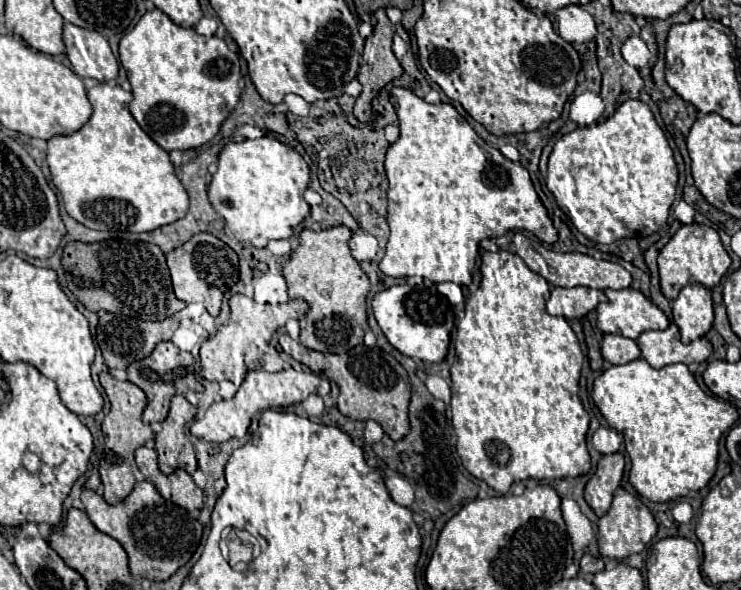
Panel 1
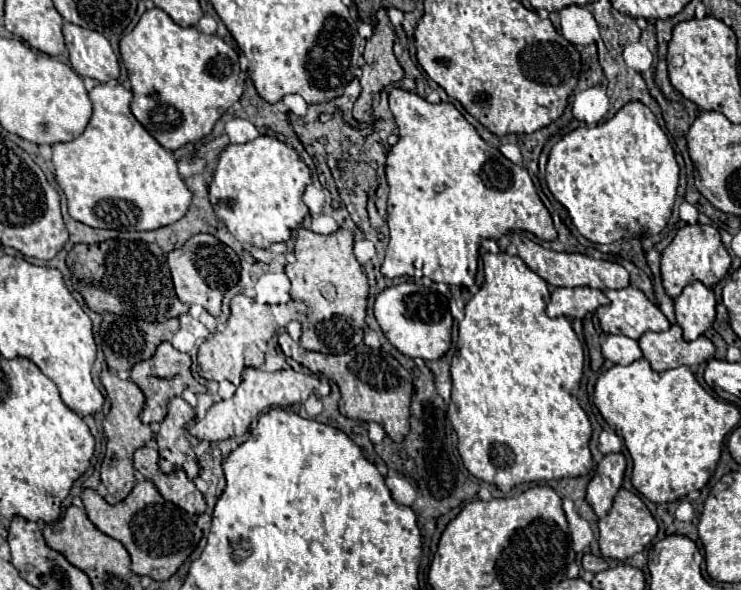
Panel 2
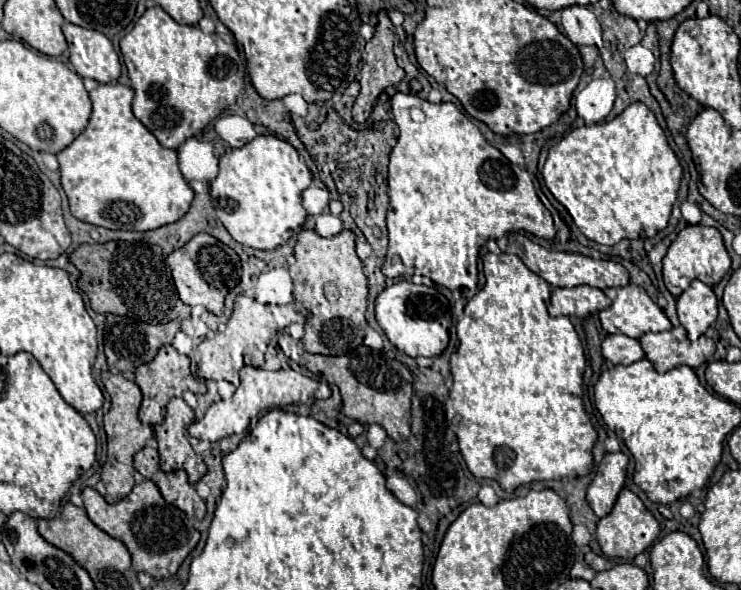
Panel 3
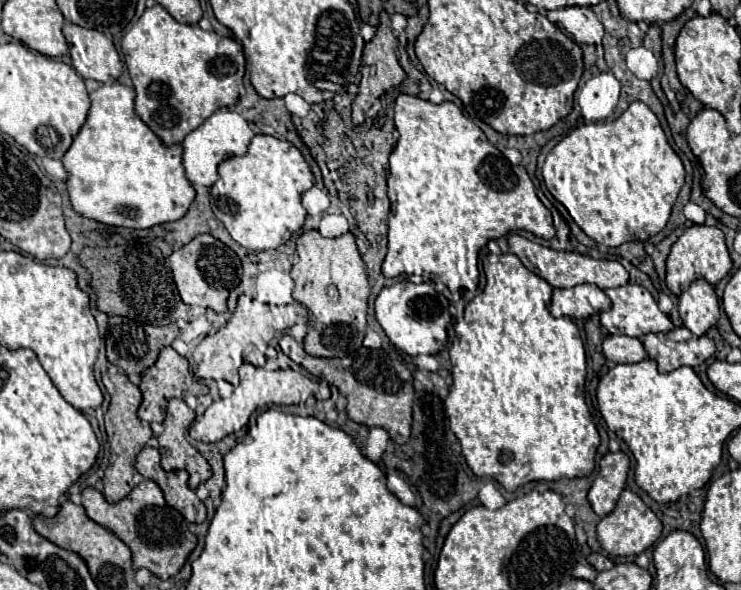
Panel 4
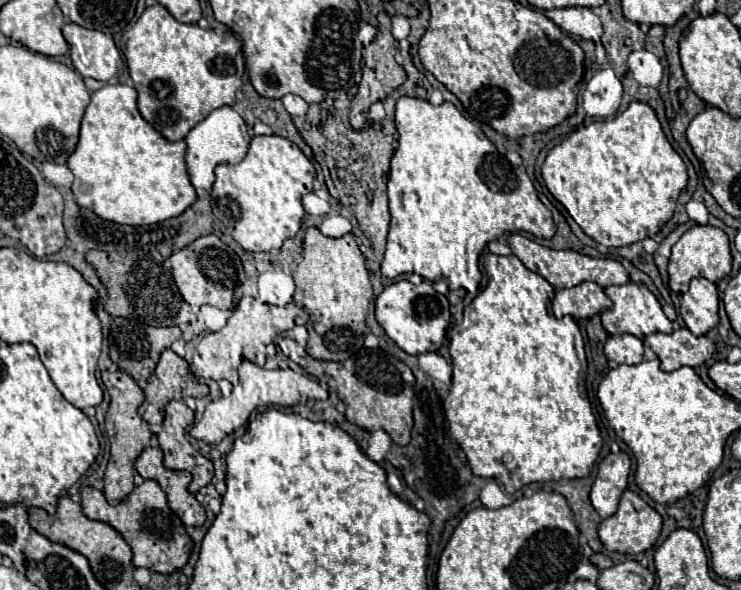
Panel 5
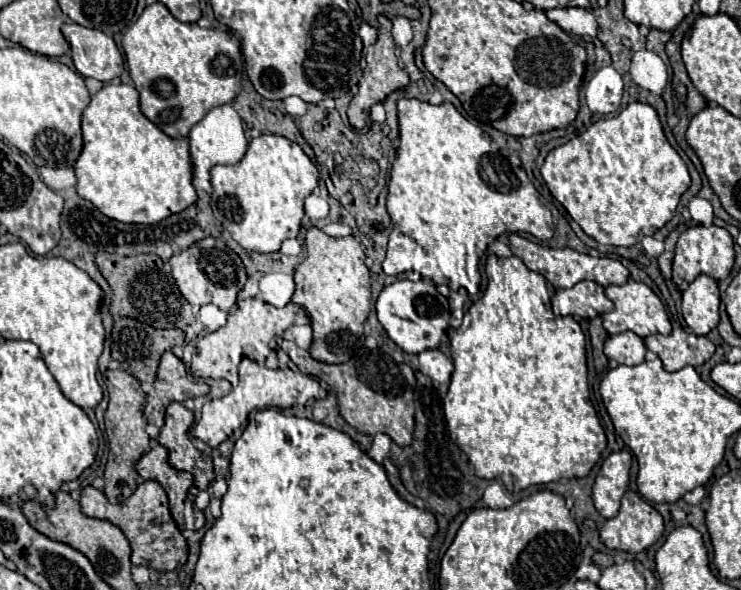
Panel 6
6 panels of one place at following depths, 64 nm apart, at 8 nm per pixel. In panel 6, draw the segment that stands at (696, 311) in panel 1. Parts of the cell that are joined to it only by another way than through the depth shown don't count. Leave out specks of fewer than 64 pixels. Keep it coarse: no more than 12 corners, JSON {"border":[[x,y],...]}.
{"border":[[698,276],[682,294],[682,316],[694,334],[720,320],[720,290]]}

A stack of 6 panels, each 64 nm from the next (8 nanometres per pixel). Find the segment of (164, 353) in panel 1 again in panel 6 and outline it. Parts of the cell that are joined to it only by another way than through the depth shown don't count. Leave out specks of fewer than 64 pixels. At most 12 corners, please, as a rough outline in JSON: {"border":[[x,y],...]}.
{"border":[[172,352],[160,360],[143,414],[158,428],[170,402],[184,402],[192,382]]}

